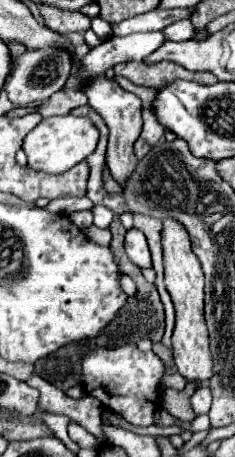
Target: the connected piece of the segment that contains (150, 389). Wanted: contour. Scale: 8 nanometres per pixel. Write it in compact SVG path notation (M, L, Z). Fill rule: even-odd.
M124 344L118 348L96 348L90 354L92 354L90 358L82 360L82 384L86 394L100 400L106 410L120 414L126 422L134 426L152 426L154 412L160 408L160 390L162 390L162 376L164 376L162 360L154 352L142 352L134 344Z

